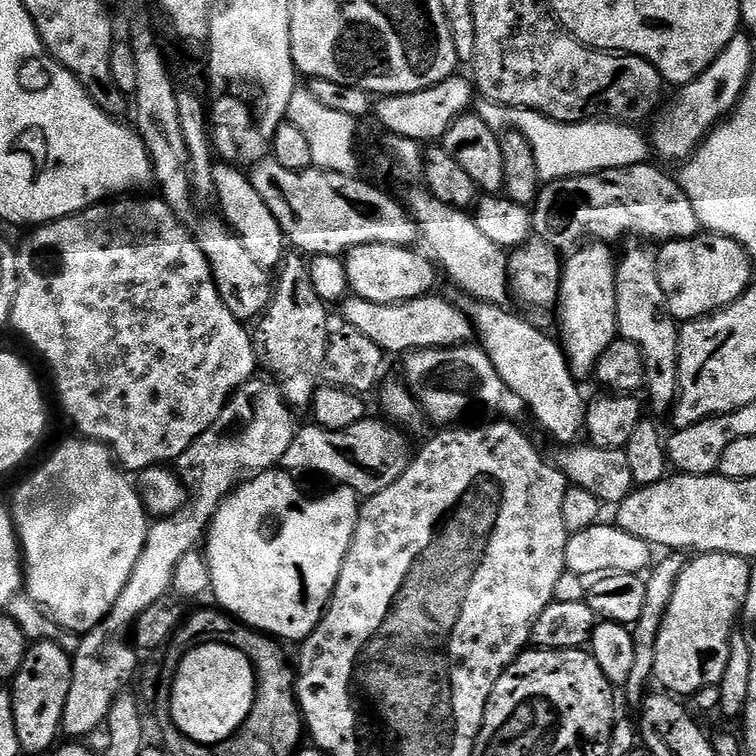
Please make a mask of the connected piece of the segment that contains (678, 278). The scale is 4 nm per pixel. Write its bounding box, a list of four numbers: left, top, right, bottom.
[655,234,753,322]

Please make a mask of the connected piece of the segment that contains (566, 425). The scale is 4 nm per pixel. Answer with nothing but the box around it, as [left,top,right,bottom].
[466,302,586,445]

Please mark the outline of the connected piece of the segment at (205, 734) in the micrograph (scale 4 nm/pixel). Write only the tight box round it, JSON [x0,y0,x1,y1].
[170,643,256,746]

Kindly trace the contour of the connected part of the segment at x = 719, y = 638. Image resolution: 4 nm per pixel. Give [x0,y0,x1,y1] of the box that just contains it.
[652,552,754,698]

